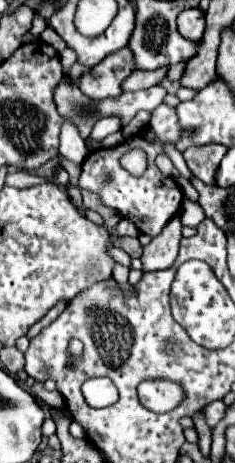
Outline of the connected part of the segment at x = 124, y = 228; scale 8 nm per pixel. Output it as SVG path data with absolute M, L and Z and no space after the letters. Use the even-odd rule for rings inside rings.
M123 218L123 220L115 226L115 230L113 230L113 232L115 232L115 234L119 234L119 236L125 236L125 234L127 234L127 236L138 237L140 235L135 224L127 220L127 218Z

